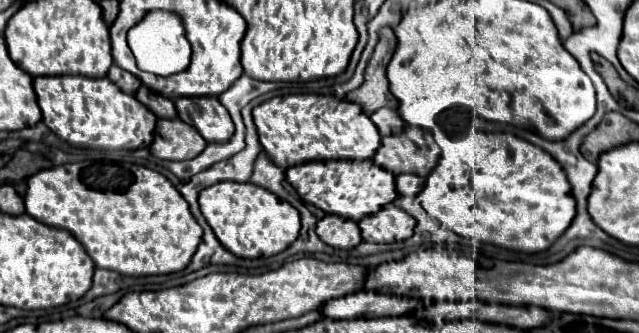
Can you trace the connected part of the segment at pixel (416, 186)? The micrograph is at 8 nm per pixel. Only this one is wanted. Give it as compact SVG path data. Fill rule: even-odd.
M397 175L395 177L395 187L397 187L399 195L415 197L423 189L423 183L425 183L425 179L417 177L417 175Z

